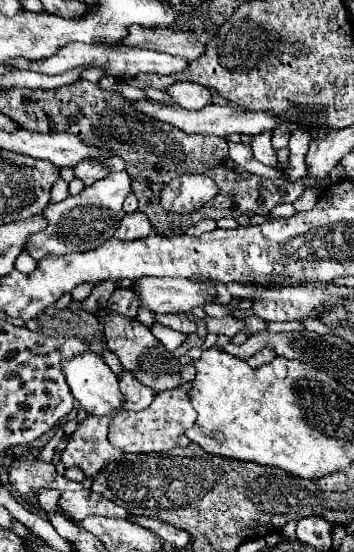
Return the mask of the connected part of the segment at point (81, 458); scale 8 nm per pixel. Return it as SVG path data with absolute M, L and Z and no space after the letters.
M112 411L110 415L88 415L84 421L80 421L78 429L70 435L70 441L66 449L60 455L60 461L64 467L78 467L86 477L96 477L108 463L120 461L124 453L108 441L108 425L112 417L118 411Z

